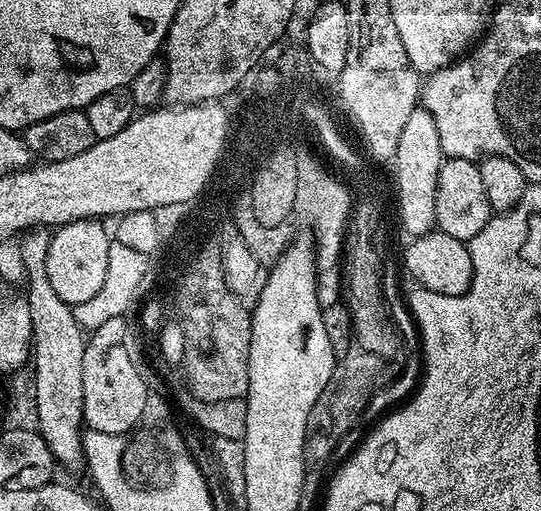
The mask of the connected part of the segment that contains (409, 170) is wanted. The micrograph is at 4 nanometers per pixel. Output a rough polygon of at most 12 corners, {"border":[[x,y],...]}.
{"border":[[419,104],[399,132],[397,214],[410,239],[434,233],[443,155]]}

